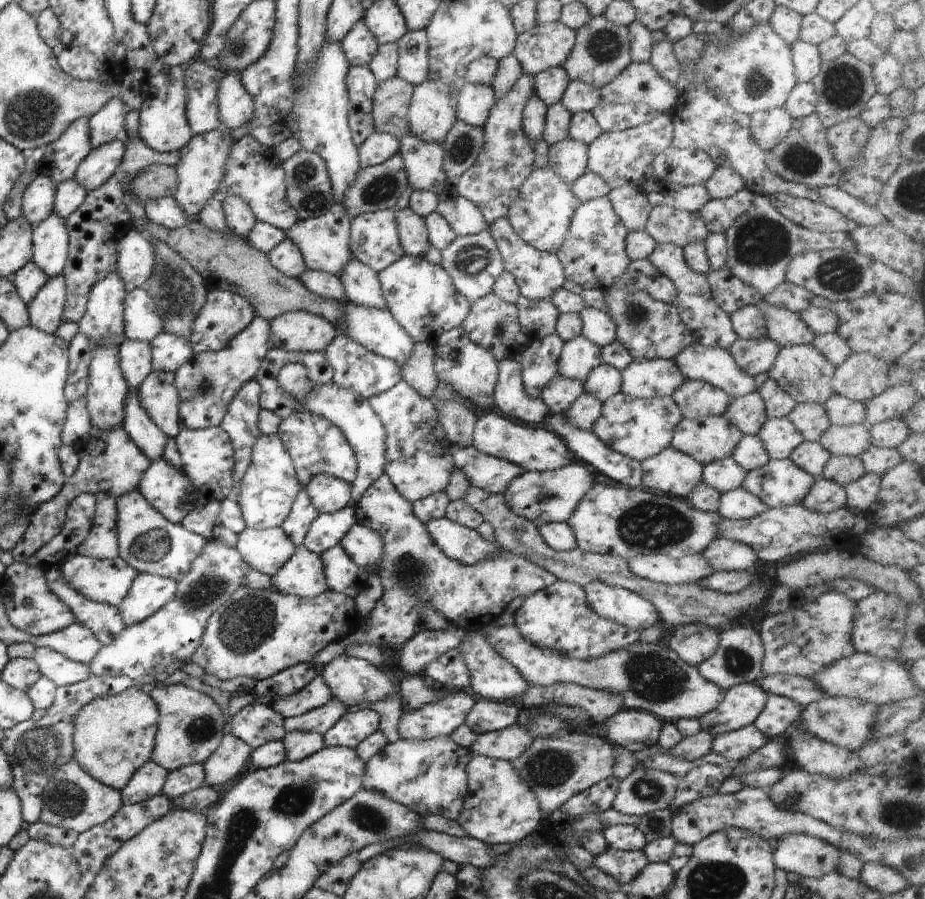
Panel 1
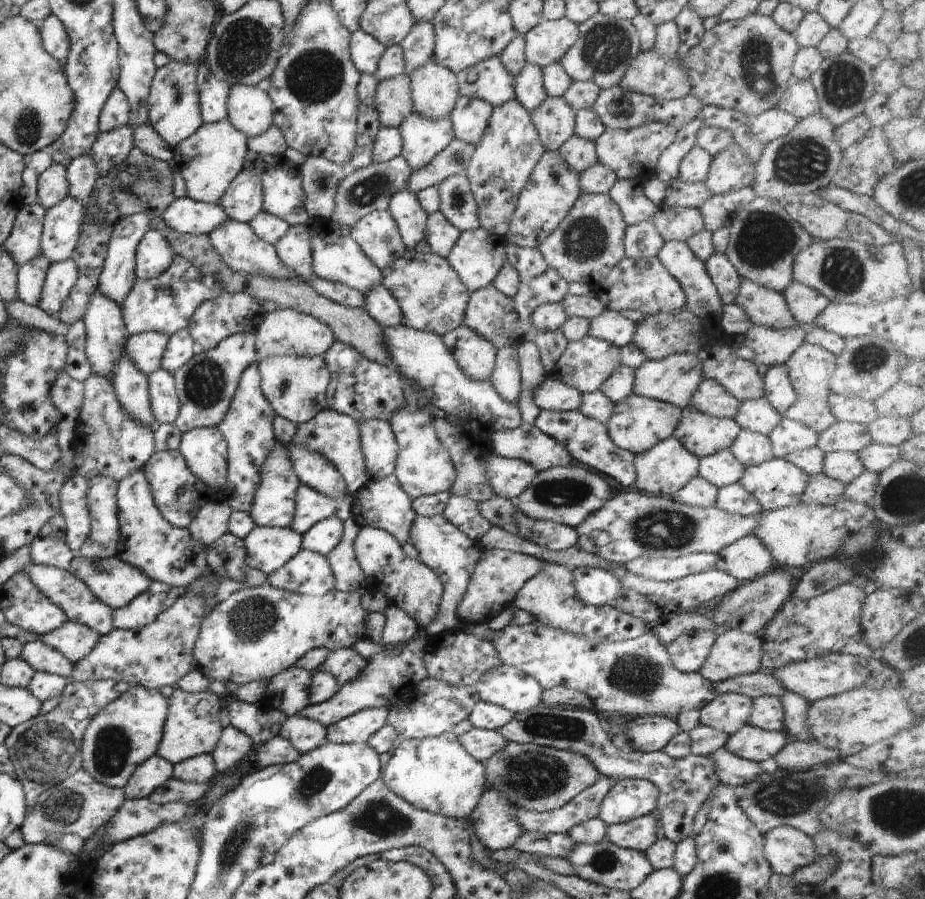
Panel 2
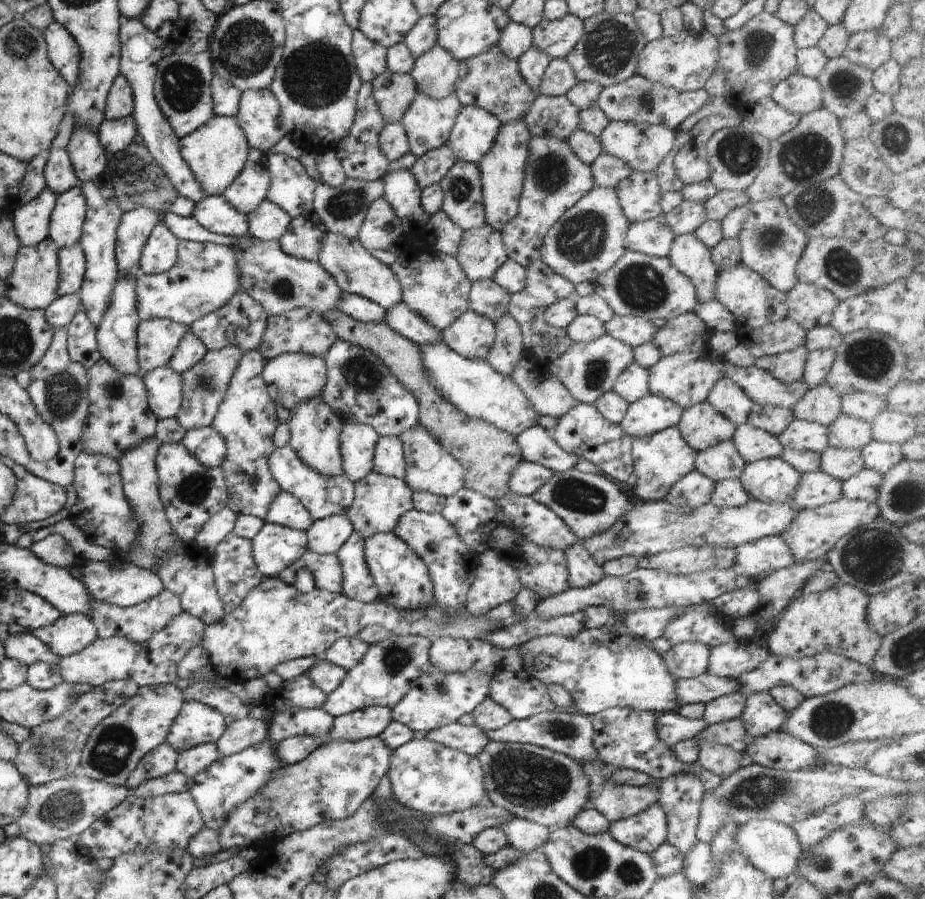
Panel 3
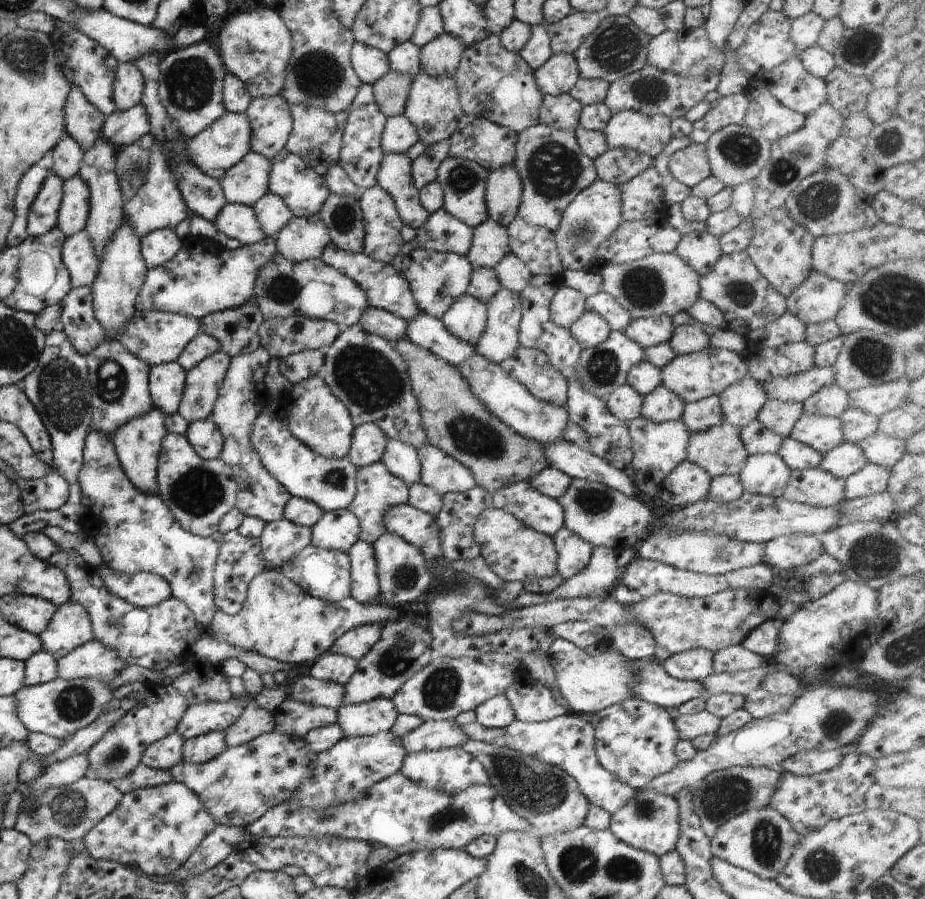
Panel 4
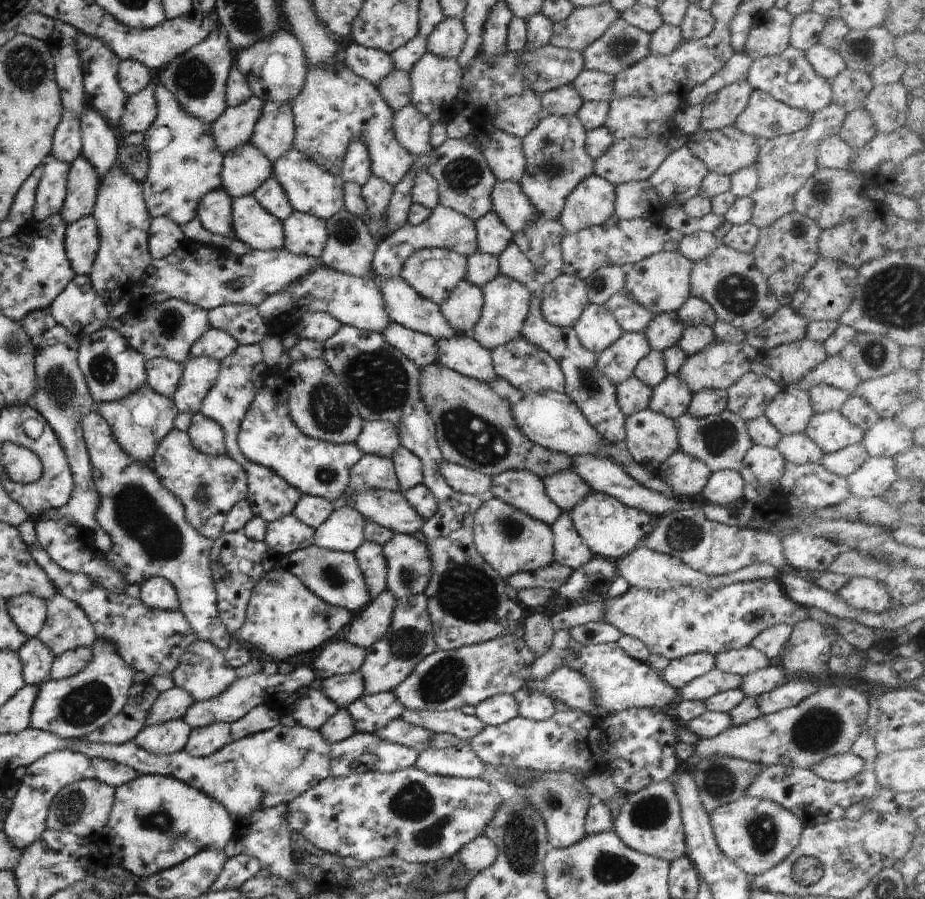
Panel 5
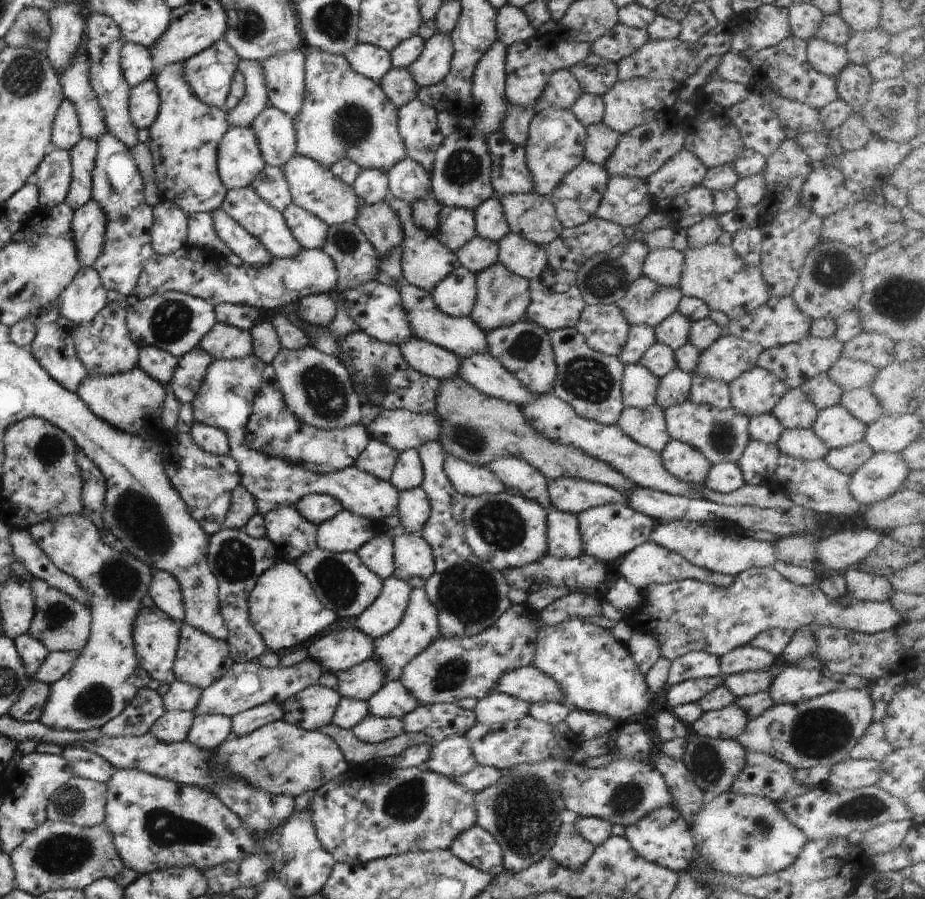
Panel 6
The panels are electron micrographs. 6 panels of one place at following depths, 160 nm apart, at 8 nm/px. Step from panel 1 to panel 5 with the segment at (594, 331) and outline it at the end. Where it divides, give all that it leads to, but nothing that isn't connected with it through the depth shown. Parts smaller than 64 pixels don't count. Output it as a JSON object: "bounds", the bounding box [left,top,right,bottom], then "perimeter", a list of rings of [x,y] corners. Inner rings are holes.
{"bounds":[642,312,683,351],"perimeter":[[[665,312],[655,315],[647,323],[642,333],[651,350],[662,351],[676,344],[683,327],[675,312]]]}

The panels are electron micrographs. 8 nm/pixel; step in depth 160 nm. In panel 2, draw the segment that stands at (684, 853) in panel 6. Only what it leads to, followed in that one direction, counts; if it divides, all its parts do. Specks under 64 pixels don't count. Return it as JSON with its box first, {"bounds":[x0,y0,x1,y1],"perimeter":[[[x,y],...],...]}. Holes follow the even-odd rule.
{"bounds":[605,815,655,852],"perimeter":[[[645,815],[607,825],[605,839],[622,849],[643,852],[655,842],[655,828],[654,819]]]}

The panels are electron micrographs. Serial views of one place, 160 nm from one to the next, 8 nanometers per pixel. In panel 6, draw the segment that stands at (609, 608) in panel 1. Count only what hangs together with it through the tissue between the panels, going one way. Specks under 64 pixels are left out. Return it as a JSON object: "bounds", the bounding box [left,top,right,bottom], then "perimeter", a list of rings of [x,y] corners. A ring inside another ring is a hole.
{"bounds":[546,506,582,559],"perimeter":[[[551,506],[546,512],[546,554],[556,559],[574,559],[582,552],[576,514],[564,513]]]}

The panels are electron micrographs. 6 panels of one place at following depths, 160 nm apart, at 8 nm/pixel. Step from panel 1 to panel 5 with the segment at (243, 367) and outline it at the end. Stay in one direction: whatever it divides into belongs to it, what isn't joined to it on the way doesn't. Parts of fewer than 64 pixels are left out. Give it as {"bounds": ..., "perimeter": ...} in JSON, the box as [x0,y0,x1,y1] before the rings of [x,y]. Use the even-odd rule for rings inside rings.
{"bounds":[171,355,219,413],"perimeter":[[[203,355],[187,358],[176,391],[171,396],[177,413],[199,413],[203,397],[216,381],[219,363],[217,359]]]}

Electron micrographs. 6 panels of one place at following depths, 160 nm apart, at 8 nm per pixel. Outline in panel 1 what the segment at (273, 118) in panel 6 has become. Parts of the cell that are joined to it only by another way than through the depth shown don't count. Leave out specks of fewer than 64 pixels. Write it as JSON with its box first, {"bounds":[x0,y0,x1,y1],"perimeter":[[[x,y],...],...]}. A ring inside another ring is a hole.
{"bounds":[216,74,252,129],"perimeter":[[[223,74],[216,90],[217,117],[227,129],[239,128],[248,121],[252,100],[235,74]]]}

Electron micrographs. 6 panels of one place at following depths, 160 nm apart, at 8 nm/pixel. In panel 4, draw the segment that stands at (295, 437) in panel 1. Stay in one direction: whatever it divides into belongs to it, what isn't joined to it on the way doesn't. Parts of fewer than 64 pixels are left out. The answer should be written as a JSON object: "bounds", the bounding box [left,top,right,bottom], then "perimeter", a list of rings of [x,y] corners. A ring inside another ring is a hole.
{"bounds":[346,424,386,469],"perimeter":[[[360,424],[352,430],[346,456],[356,469],[379,463],[386,440],[375,424]]]}

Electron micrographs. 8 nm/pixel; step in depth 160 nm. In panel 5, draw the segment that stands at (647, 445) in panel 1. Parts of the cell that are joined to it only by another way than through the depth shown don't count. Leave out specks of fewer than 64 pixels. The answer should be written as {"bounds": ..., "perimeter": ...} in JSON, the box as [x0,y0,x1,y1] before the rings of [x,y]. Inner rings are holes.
{"bounds":[648,375,689,419],"perimeter":[[[666,375],[652,388],[648,408],[663,416],[677,419],[685,414],[689,401],[688,388],[675,375]]]}

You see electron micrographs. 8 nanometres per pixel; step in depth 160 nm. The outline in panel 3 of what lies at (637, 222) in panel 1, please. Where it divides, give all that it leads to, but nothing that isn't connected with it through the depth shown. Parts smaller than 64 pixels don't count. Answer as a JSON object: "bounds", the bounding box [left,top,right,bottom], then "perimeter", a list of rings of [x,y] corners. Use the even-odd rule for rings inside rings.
{"bounds":[616,171,659,223],"perimeter":[[[631,171],[616,186],[616,195],[622,213],[630,223],[659,217],[659,192],[655,173]]]}

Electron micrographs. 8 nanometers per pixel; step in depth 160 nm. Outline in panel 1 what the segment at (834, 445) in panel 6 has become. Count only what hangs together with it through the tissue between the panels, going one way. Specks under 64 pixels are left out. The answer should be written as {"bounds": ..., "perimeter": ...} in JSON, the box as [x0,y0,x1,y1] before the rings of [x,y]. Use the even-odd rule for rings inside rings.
{"bounds":[756,417,803,459],"perimeter":[[[777,417],[767,419],[756,434],[770,459],[787,459],[790,452],[803,441],[800,432],[786,419]]]}

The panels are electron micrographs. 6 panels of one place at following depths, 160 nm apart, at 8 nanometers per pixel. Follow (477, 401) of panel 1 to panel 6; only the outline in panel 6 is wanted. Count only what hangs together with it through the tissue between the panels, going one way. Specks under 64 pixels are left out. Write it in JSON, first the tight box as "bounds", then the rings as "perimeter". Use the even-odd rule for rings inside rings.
{"bounds":[429,265,476,317],"perimeter":[[[459,265],[433,287],[429,296],[443,314],[468,317],[476,297],[474,282],[474,274]]]}

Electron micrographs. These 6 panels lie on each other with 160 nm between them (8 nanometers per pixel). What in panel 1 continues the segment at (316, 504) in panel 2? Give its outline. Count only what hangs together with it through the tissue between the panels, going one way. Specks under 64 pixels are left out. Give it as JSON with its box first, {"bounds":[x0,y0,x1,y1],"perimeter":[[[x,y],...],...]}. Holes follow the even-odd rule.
{"bounds":[278,489,316,546],"perimeter":[[[301,489],[294,498],[287,518],[278,527],[283,530],[295,546],[299,546],[303,542],[309,524],[316,516],[315,508],[309,502],[305,491]]]}

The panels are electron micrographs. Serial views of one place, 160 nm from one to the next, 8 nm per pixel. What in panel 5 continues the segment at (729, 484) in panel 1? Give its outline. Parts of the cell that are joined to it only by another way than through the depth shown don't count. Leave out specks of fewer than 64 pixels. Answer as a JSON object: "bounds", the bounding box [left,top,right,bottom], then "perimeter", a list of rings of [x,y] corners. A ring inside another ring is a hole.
{"bounds":[674,410,752,472],"perimeter":[[[727,410],[706,417],[692,417],[687,414],[674,419],[679,450],[700,460],[712,472],[731,469],[738,471],[743,455],[752,442],[746,433],[746,422]]]}

